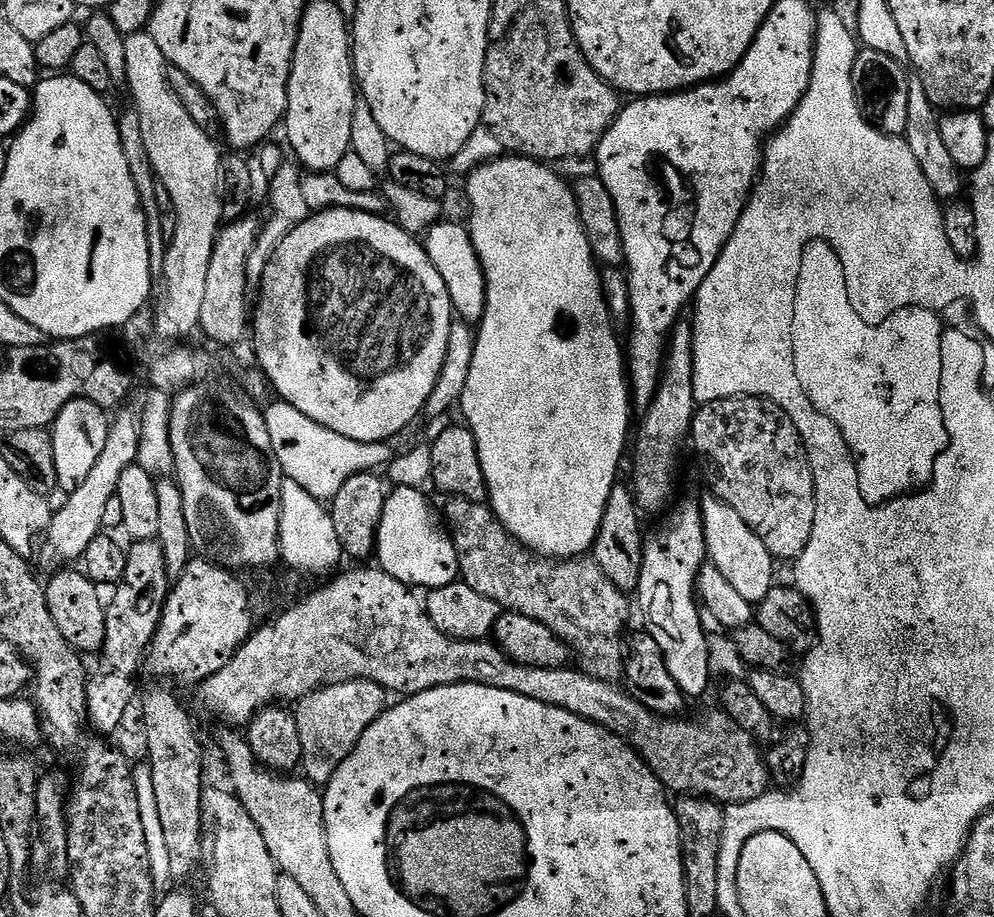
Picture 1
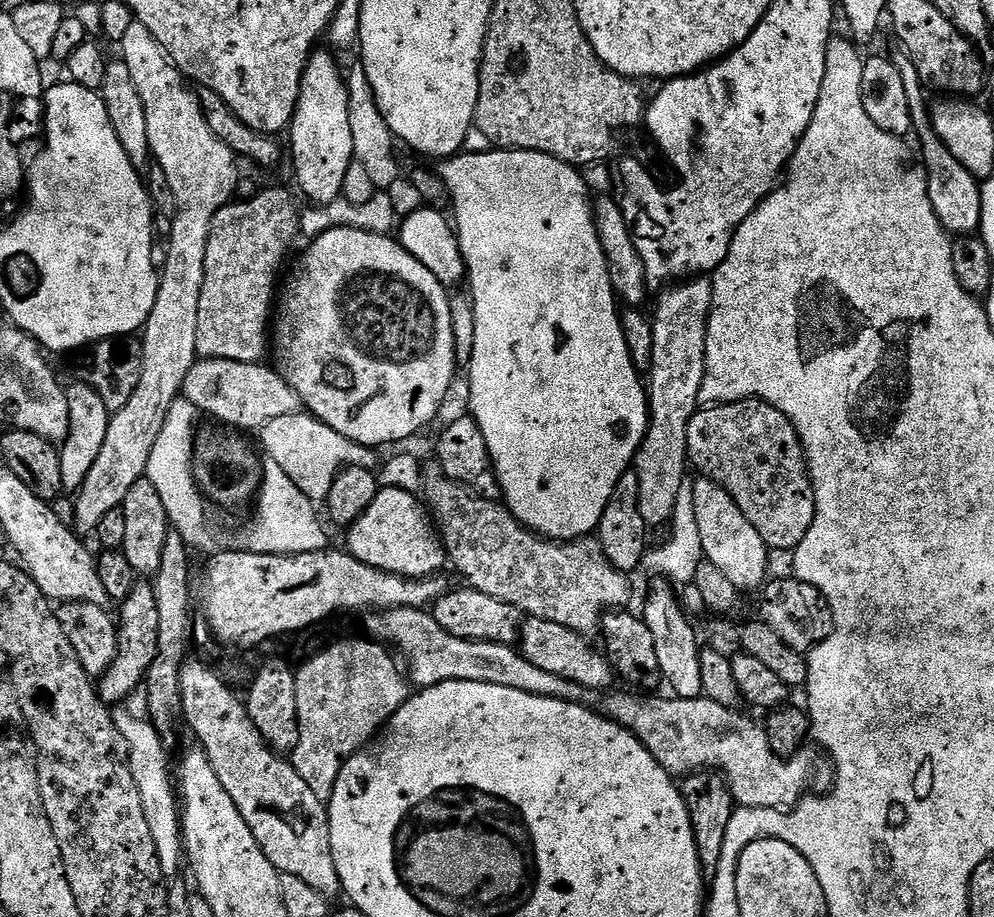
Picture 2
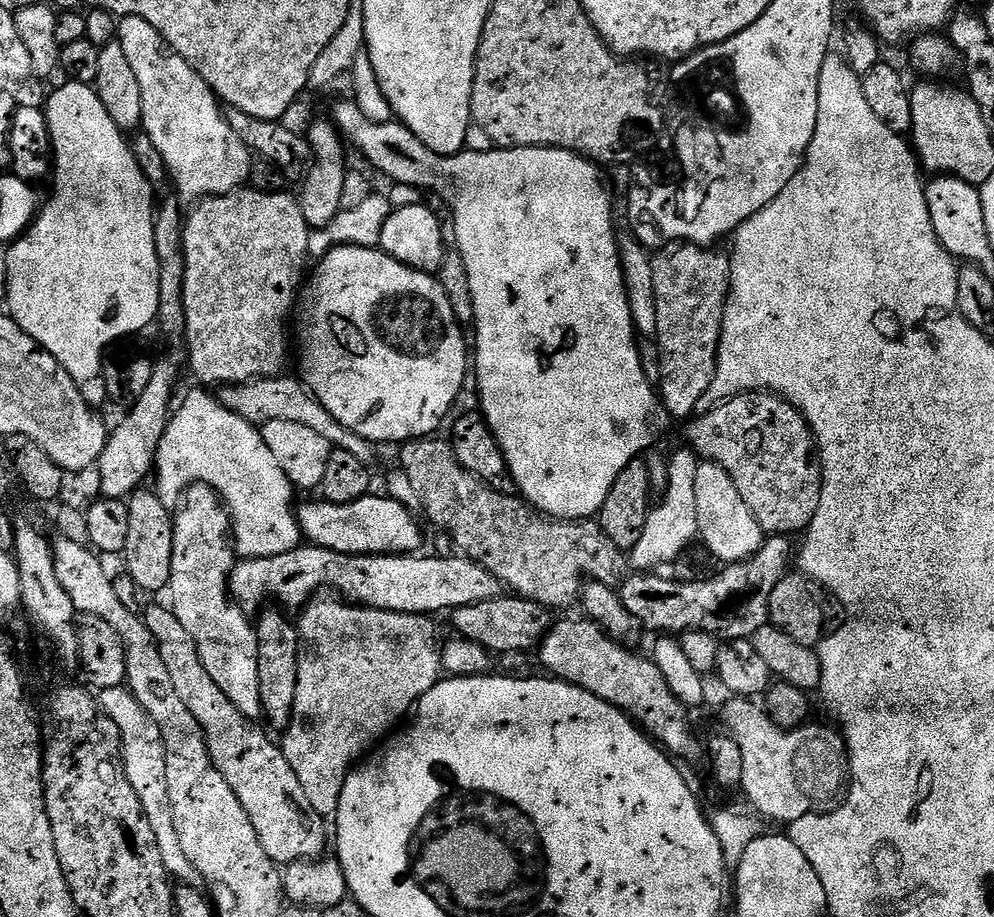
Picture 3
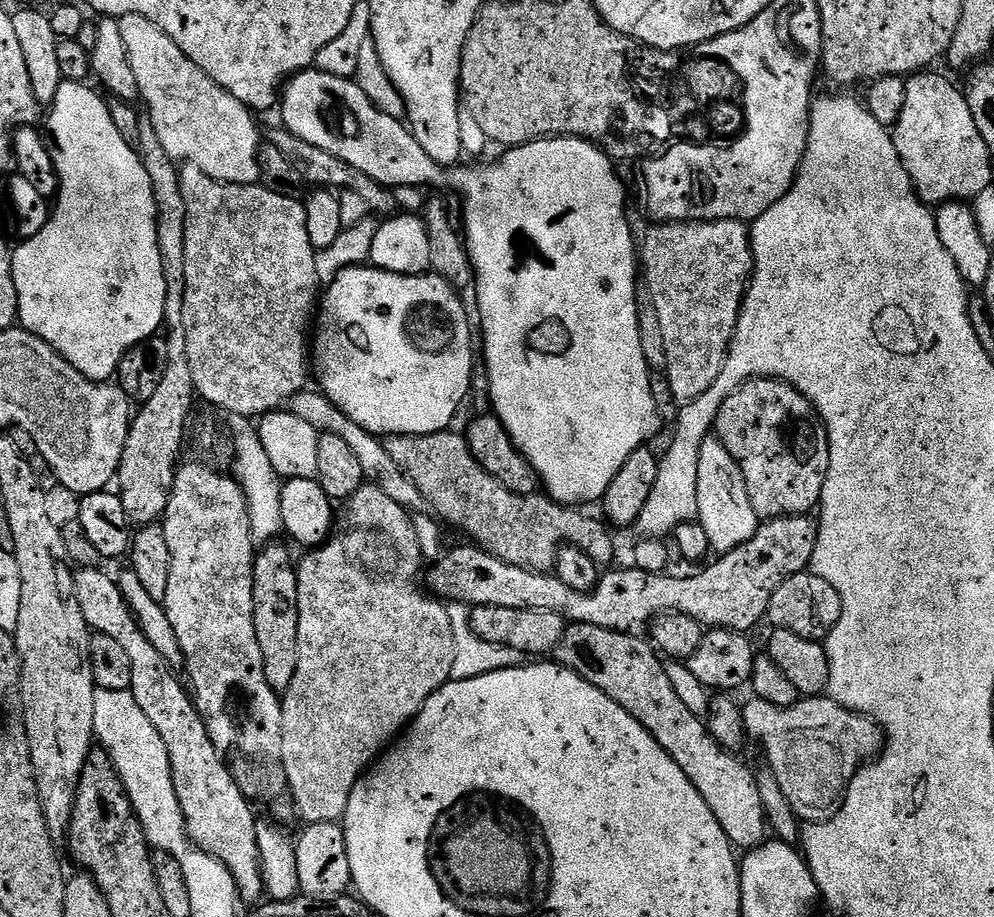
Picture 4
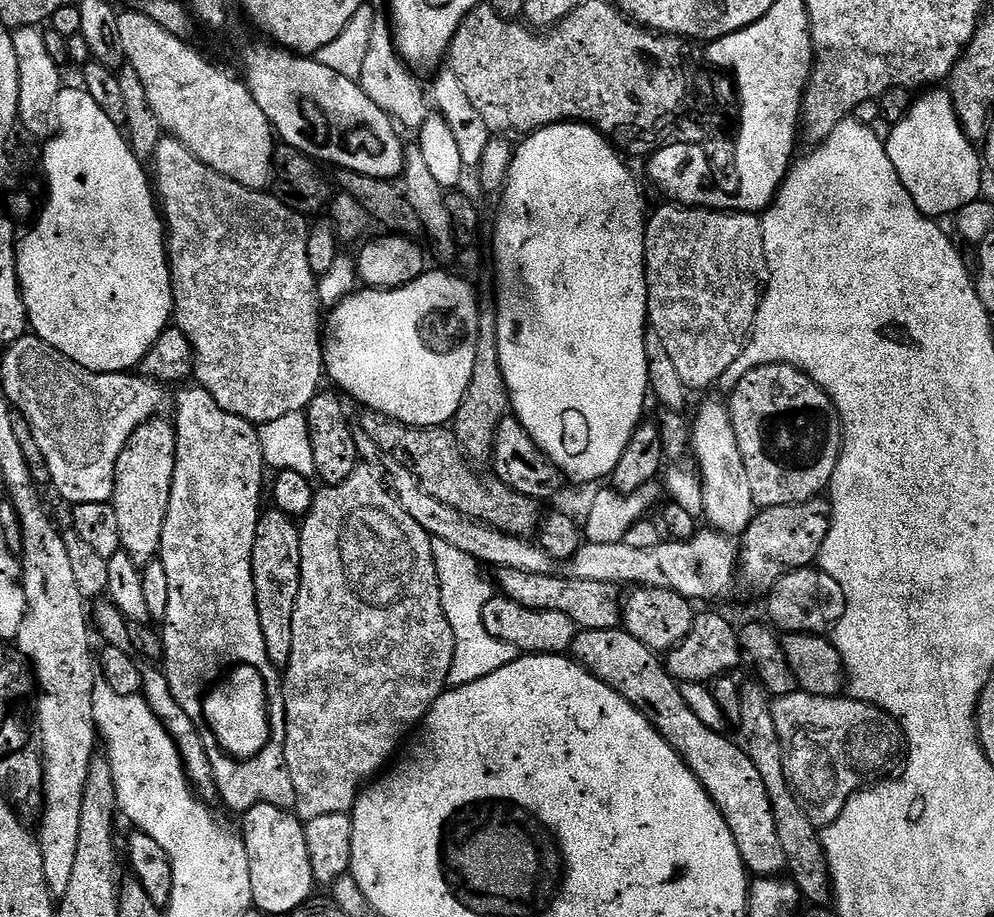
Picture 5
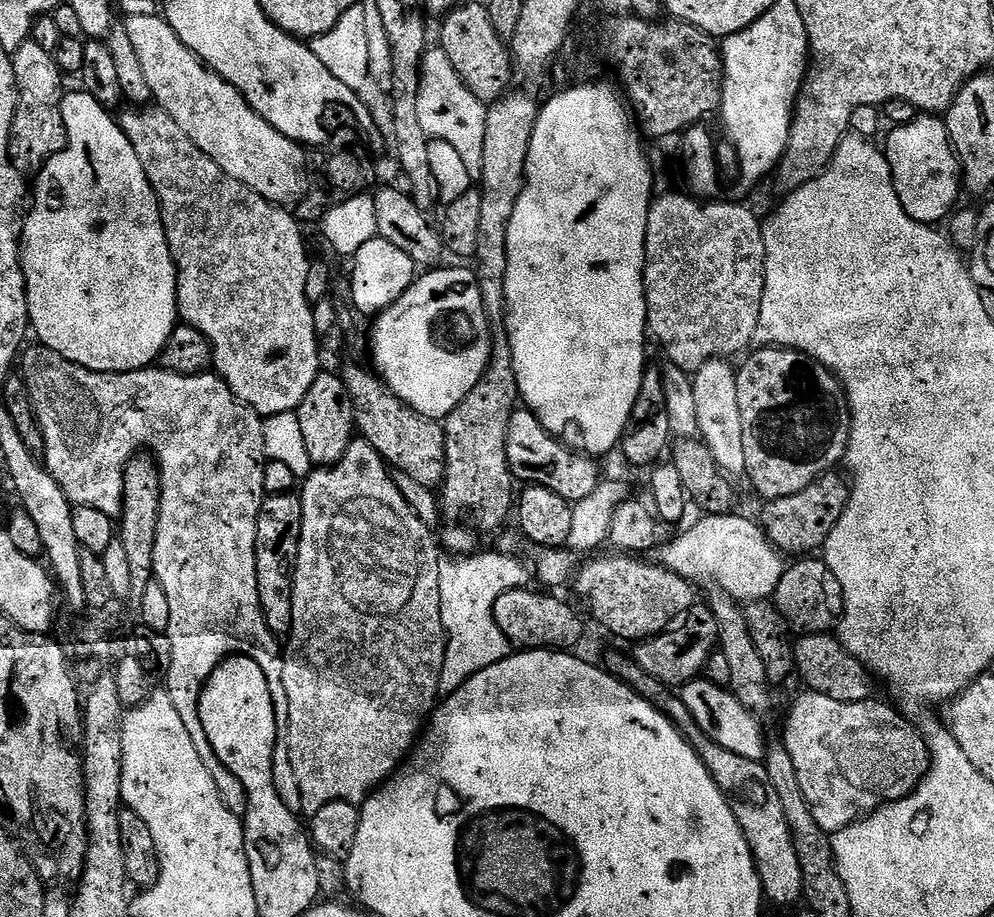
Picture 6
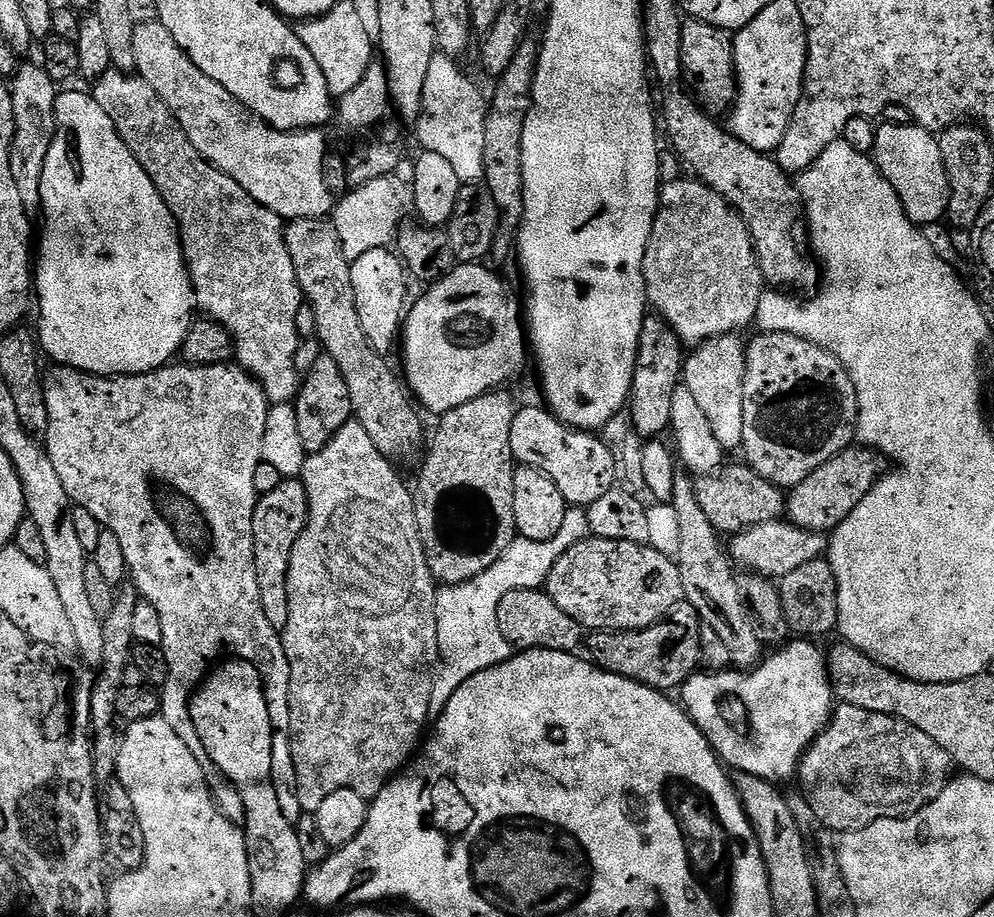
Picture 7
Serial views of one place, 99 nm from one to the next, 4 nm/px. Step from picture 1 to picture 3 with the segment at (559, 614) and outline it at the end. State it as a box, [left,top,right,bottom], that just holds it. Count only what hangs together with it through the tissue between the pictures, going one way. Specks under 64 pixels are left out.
[399,439,629,610]

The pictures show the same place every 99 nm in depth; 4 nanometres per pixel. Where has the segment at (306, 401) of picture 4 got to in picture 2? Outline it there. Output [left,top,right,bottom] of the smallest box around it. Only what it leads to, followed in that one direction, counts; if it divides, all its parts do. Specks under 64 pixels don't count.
[183,359,302,433]

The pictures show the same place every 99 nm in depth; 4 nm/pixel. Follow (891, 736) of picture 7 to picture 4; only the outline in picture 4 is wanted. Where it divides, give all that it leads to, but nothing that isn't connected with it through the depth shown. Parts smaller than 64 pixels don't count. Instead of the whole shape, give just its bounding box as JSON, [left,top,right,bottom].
[743,695,886,822]

